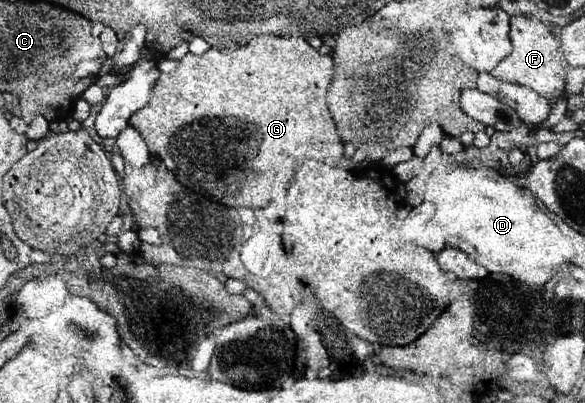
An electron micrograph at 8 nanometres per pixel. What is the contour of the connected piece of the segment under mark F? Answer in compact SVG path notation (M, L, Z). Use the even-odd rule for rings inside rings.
M514 16L510 18L510 42L512 42L512 54L500 60L500 64L492 70L492 74L498 80L528 86L548 100L559 98L566 83L564 54L560 50L560 40L554 36L552 28L528 16Z

